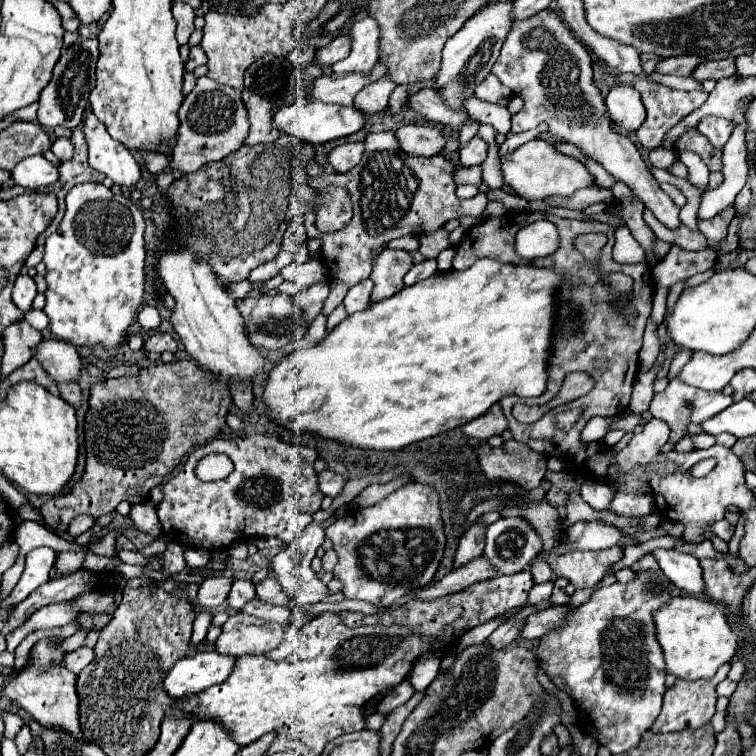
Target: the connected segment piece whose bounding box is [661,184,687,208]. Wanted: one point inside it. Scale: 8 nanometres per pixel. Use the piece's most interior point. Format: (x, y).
(671, 191)

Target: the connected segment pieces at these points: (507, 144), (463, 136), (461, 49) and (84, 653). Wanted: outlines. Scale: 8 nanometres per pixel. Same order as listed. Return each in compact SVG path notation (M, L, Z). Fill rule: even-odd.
M545 123L540 124L537 129L529 130L522 133L512 133L509 131L506 134L505 142L499 148L499 157L502 158L510 154L522 144L535 139L539 134L547 132L548 126Z
M467 116L467 122L465 122L465 126L463 126L460 131L461 146L459 150L463 147L465 142L469 142L469 140L471 140L471 138L477 134L479 126L481 126L481 122L477 122L477 120L473 120L471 116Z
M495 2L489 4L487 8L479 10L479 14L475 14L471 20L467 20L467 24L447 40L445 48L443 48L443 60L441 60L441 68L439 74L435 78L433 88L439 92L441 100L447 104L447 108L451 108L453 112L463 112L465 110L465 100L471 98L475 94L475 86L481 84L487 74L491 72L499 50L509 34L511 28L511 2Z
M79 648L79 650L71 652L71 654L67 654L63 658L63 664L65 664L67 670L79 674L91 660L93 660L93 648Z

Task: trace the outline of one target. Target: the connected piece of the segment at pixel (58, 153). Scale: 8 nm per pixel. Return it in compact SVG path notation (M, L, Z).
M57 138L55 144L51 146L51 152L55 154L55 158L59 162L65 162L65 160L71 160L73 158L73 144L69 138Z

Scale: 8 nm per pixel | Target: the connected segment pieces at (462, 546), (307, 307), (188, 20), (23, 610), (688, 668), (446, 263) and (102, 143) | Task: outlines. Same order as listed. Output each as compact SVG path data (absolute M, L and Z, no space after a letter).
M475 522L459 540L457 544L457 552L455 552L455 560L453 560L453 568L459 568L475 558L479 558L483 554L483 540L485 540L485 526Z
M327 282L313 284L313 286L309 286L307 290L301 290L301 292L295 296L295 300L297 300L297 302L301 304L301 308L307 312L307 322L309 322L309 324L319 316L319 312L321 312L321 308L323 308L323 302L325 302L327 296L329 296L329 284L327 284Z
M175 2L173 4L173 18L177 22L177 42L179 44L185 44L193 32L193 18L195 18L195 12L189 4L183 4L183 2Z
M79 570L77 574L71 574L71 576L65 576L65 578L55 578L55 580L49 580L45 584L41 584L35 592L31 592L29 598L25 598L21 604L15 606L13 618L3 626L1 634L7 636L15 628L23 626L25 618L29 618L35 610L43 608L45 604L71 600L73 596L79 594L79 590L85 590L87 582L91 582L91 572L89 570Z
M695 596L671 598L665 606L655 610L655 636L663 650L665 672L681 680L711 678L717 668L729 662L737 652L737 636L729 626L725 614L717 604Z
M451 246L451 248L447 248L447 250L443 250L439 256L437 256L437 264L439 264L439 270L441 272L447 272L447 270L451 270L451 262L453 262L453 258L455 258L455 246Z
M91 110L85 114L83 134L89 146L89 164L93 170L105 174L113 184L123 188L135 188L139 184L143 172L131 150L113 140Z

